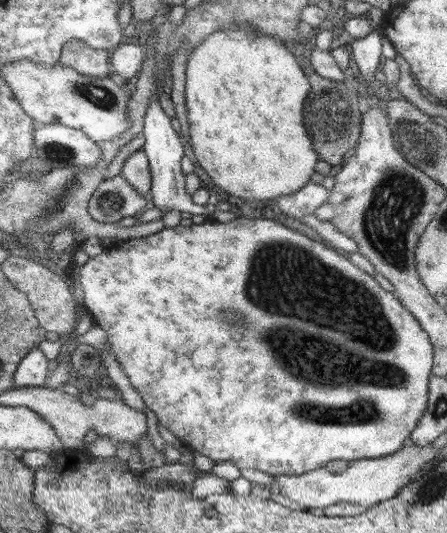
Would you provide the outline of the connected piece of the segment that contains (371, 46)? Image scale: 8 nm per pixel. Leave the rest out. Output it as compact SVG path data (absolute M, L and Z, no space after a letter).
M371 30L366 36L354 39L351 43L352 58L357 64L357 68L366 83L371 87L378 88L373 73L378 66L378 58L380 58L380 43L382 35L376 30Z

